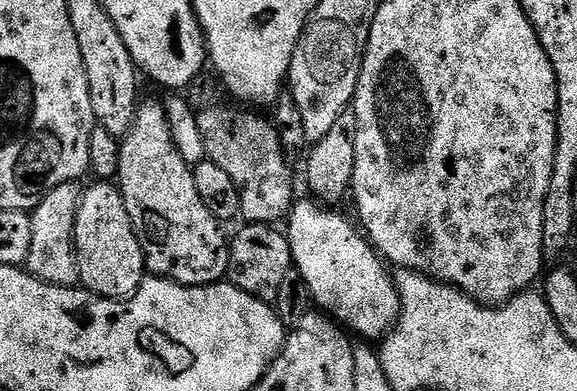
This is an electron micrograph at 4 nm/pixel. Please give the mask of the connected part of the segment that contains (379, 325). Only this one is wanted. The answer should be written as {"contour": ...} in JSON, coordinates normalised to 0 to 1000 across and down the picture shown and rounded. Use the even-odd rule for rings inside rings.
{"contour":[[[511,512],[499,547],[508,685],[527,714],[542,777],[560,803],[570,806],[608,854],[622,852],[653,875],[681,841],[690,798],[697,793],[685,711],[679,698],[676,708],[678,691],[666,675],[655,639],[619,583],[614,588],[589,547],[579,545],[586,540],[577,532],[536,512]]]}

